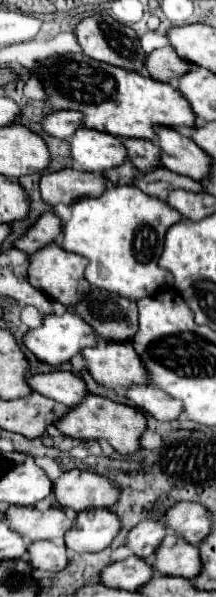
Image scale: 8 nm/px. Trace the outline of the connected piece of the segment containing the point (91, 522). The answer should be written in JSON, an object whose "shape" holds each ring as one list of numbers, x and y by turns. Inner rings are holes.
{"shape":[[106,508,78,512,74,528,66,532,64,542,72,552,100,552,120,530,120,520]]}

